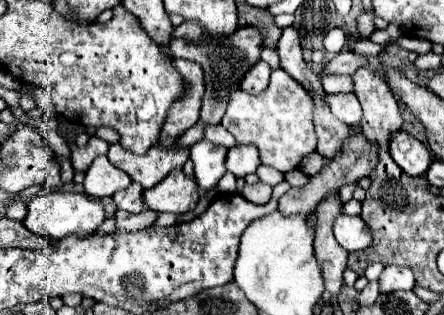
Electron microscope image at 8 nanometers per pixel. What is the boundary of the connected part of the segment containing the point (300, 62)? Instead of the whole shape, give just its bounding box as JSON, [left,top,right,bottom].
[277,26,323,102]

